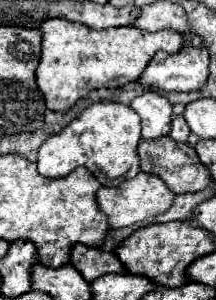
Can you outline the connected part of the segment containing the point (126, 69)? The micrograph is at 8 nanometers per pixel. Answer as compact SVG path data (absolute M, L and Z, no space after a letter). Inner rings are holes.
M51 18L41 24L43 46L41 62L37 68L37 84L45 96L49 110L67 112L87 90L95 88L119 88L135 82L149 66L157 50L175 54L183 48L183 34L175 30L159 30L155 34L143 32L133 26L109 28L103 32L91 30L89 26L75 24L63 18Z

